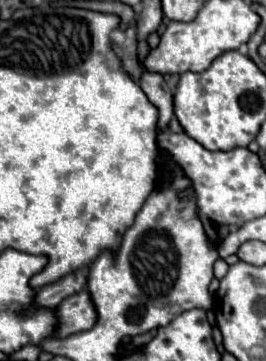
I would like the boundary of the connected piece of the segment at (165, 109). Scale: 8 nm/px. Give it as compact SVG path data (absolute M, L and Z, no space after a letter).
M142 70L142 80L140 80L140 88L144 90L144 94L148 96L148 100L158 108L158 130L166 130L170 120L174 118L174 110L172 110L172 90L166 86L164 78L160 74L150 74L146 70Z

